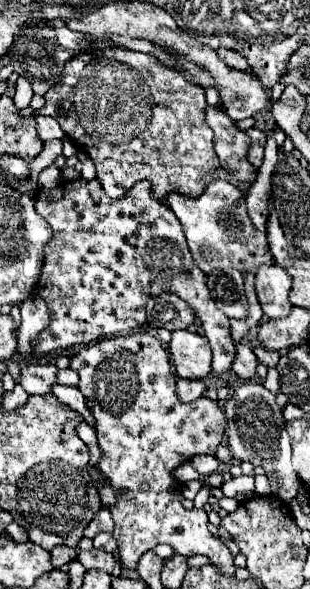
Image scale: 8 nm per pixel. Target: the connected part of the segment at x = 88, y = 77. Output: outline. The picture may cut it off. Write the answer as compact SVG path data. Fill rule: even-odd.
M104 48L76 54L66 62L60 82L50 88L44 98L46 106L38 112L56 118L66 136L94 160L96 176L110 198L122 198L140 180L152 184L152 196L156 200L164 200L170 192L196 198L206 188L204 176L220 168L218 156L214 154L212 130L204 122L204 90L186 82L180 72L166 68L150 54L126 48Z

